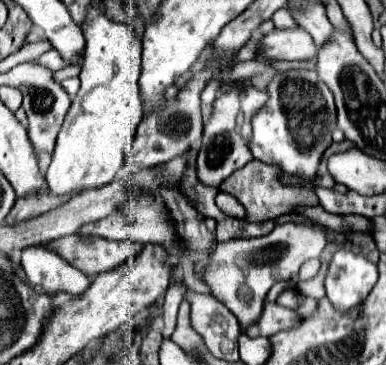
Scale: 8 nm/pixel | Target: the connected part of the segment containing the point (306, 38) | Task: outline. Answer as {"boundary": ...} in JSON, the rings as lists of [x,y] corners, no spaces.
{"boundary":[[[275,28],[261,38],[261,54],[275,60],[313,60],[317,46],[303,28]]]}

